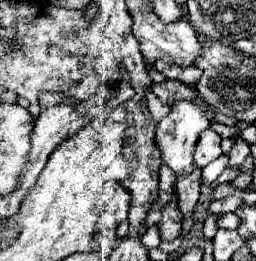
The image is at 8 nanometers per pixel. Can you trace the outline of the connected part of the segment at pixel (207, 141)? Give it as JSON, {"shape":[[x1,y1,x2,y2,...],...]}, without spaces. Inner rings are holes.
{"shape":[[207,128,195,148,195,166,205,168,209,162,213,162,219,156,221,156,221,136,211,128]]}

